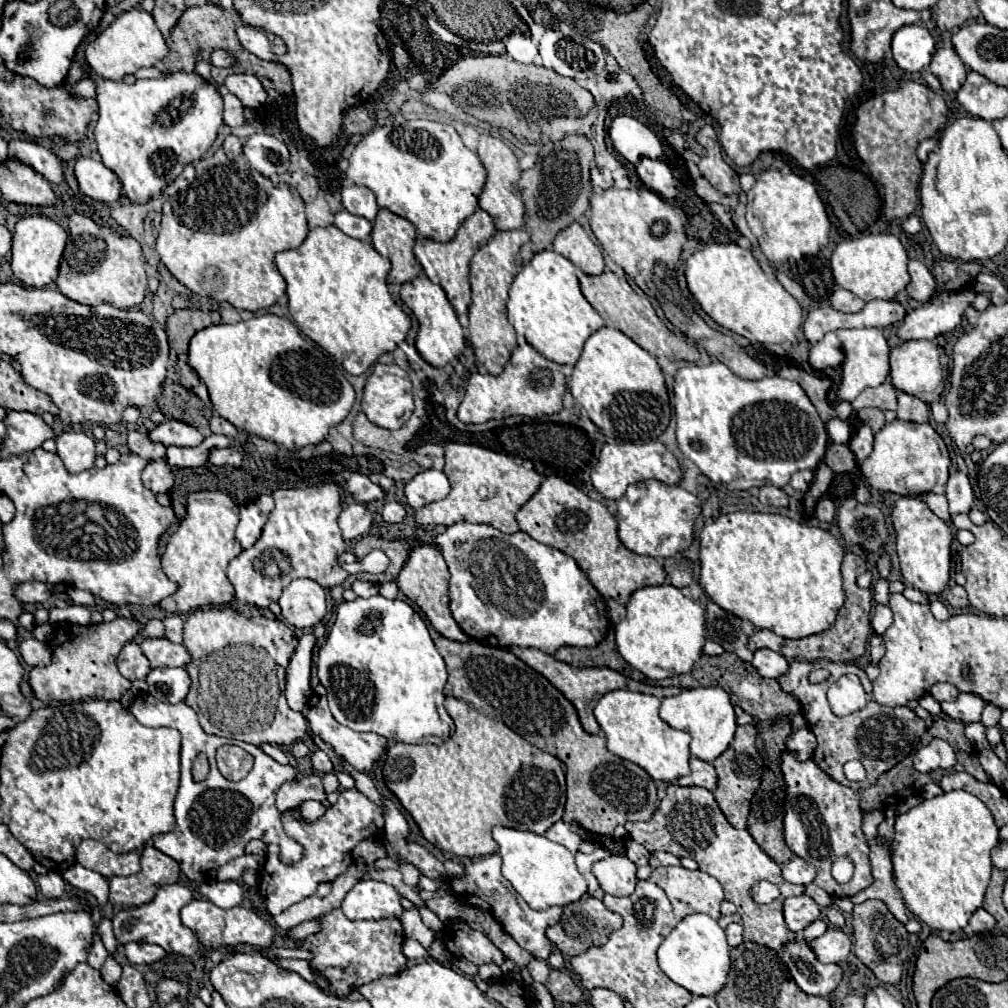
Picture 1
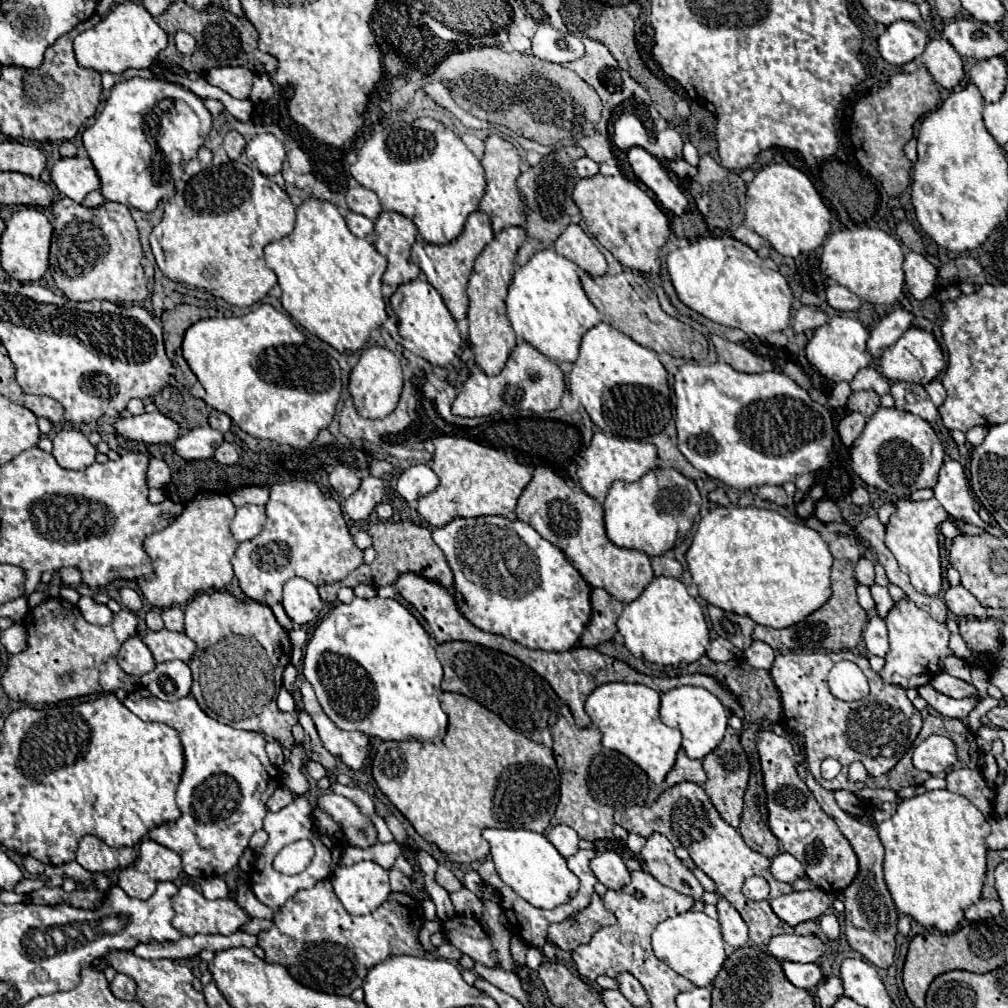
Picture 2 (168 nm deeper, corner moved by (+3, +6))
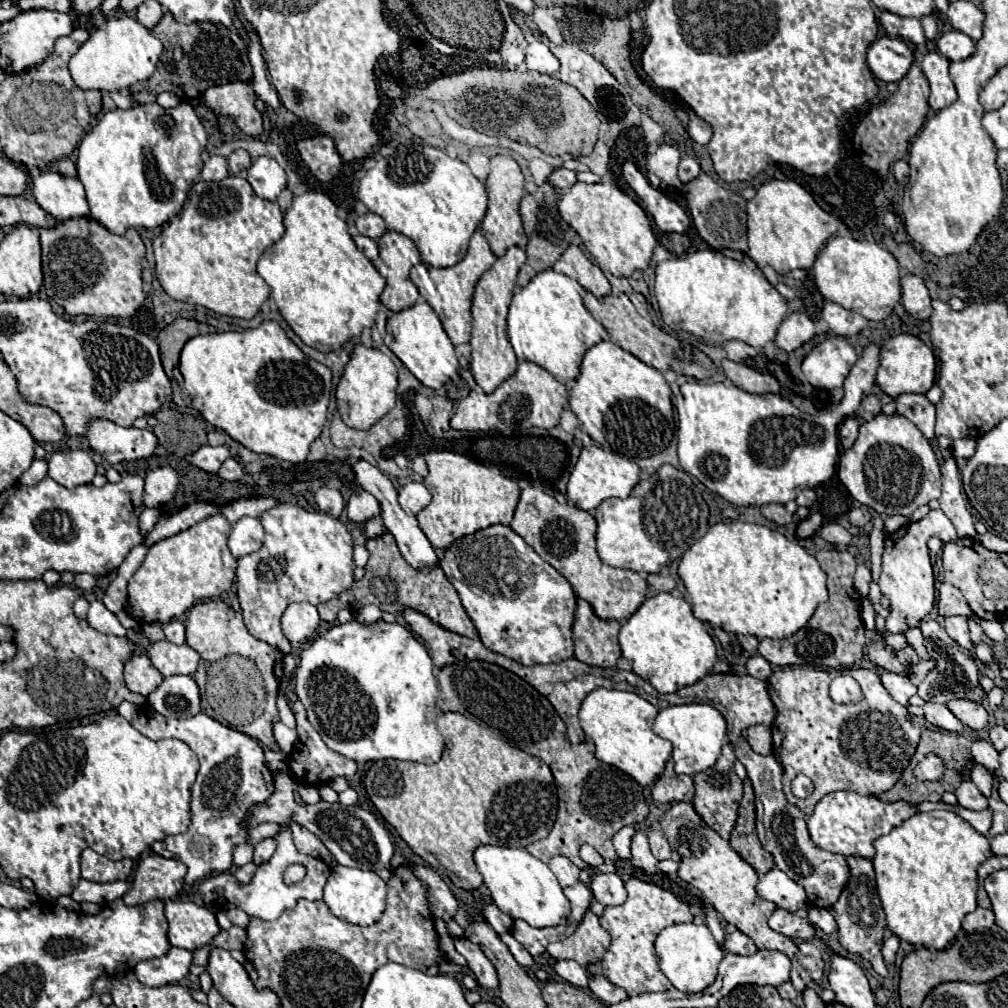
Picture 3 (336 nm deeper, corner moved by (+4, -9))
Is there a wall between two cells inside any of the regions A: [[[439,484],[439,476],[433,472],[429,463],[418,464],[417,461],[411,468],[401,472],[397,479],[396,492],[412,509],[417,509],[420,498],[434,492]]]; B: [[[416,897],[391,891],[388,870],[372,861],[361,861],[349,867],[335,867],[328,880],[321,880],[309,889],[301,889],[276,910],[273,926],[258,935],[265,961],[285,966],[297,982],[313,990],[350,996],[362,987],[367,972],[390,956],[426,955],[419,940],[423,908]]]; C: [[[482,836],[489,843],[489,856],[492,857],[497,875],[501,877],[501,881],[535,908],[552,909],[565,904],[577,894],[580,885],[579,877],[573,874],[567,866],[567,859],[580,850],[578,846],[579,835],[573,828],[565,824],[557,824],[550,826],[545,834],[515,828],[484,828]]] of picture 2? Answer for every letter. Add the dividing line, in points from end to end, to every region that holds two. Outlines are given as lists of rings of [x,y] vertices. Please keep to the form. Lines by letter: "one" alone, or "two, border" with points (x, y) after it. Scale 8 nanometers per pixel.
A: one
B: two, border (330, 879), (334, 894), (342, 907), (352, 915), (370, 913), (385, 901), (392, 891)
C: two, border (545, 834), (546, 839), (566, 859)

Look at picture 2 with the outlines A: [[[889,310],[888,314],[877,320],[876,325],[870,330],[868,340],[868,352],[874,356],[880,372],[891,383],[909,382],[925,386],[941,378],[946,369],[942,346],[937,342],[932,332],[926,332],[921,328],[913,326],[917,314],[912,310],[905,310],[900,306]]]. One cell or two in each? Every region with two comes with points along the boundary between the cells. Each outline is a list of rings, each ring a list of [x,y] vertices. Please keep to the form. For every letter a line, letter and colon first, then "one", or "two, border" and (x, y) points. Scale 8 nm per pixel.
A: two, border (912, 327), (909, 327), (894, 341), (877, 361)

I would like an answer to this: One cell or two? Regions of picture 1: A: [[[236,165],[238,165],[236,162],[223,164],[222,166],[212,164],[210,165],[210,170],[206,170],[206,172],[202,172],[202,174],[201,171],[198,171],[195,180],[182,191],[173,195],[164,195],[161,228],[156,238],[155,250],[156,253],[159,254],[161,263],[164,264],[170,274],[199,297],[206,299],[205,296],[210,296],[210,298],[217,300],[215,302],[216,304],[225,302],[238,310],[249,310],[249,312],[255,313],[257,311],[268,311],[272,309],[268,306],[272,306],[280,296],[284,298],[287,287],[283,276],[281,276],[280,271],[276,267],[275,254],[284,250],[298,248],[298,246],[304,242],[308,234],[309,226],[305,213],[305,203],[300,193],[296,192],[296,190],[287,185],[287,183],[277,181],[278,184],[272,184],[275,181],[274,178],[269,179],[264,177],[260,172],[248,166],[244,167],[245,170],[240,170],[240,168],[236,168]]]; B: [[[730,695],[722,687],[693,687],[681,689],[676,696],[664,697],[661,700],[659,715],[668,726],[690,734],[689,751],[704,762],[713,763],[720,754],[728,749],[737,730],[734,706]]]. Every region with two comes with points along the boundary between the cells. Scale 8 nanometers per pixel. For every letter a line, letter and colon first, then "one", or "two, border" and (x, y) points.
A: one
B: one

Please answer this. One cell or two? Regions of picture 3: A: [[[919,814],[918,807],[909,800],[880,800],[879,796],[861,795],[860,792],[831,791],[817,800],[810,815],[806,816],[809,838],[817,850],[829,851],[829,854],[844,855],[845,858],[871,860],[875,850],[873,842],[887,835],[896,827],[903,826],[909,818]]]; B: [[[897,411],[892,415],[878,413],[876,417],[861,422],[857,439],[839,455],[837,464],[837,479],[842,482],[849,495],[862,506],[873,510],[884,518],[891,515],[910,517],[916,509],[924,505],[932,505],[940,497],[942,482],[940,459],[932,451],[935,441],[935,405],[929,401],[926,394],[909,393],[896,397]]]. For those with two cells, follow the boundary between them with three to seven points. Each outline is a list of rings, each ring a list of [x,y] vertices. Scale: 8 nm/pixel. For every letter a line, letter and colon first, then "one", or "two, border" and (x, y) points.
A: one
B: two, border (895, 413), (905, 416), (927, 439), (932, 441)

